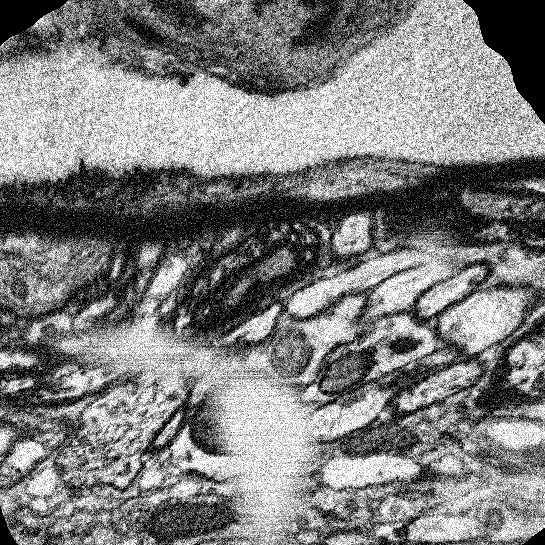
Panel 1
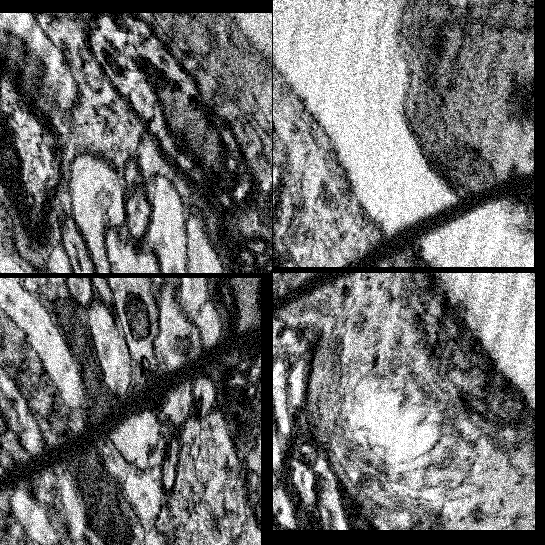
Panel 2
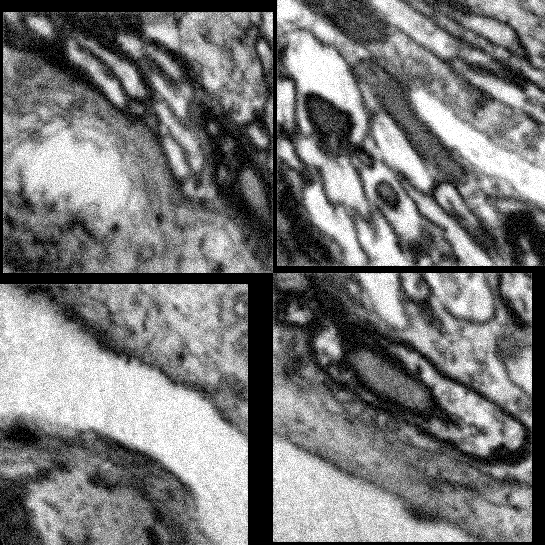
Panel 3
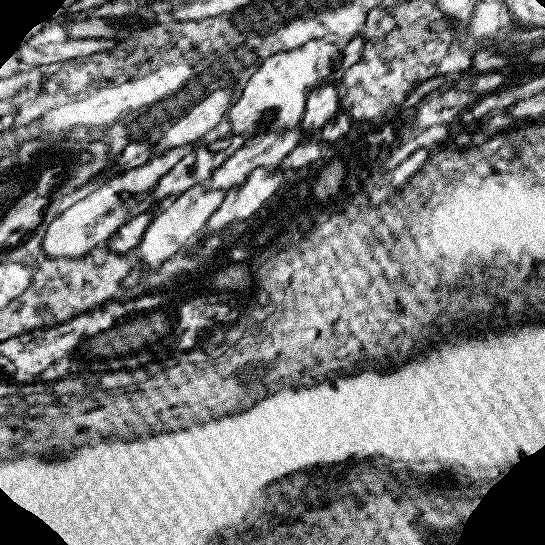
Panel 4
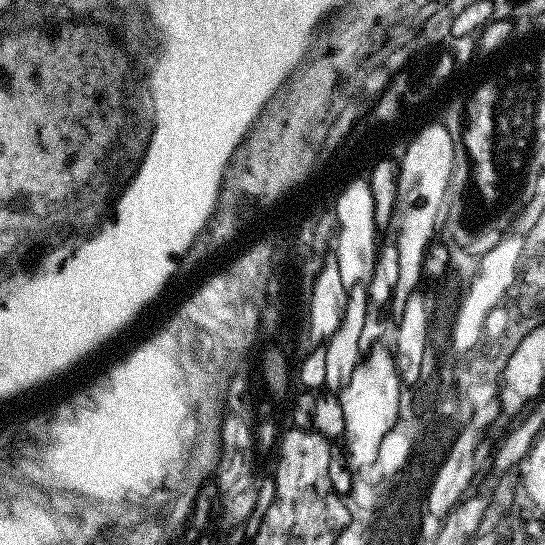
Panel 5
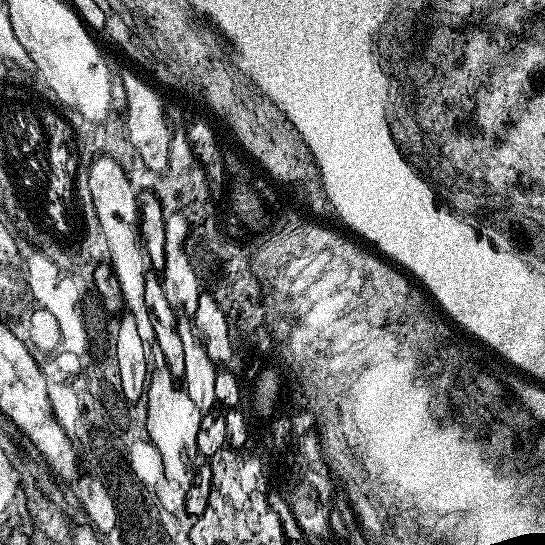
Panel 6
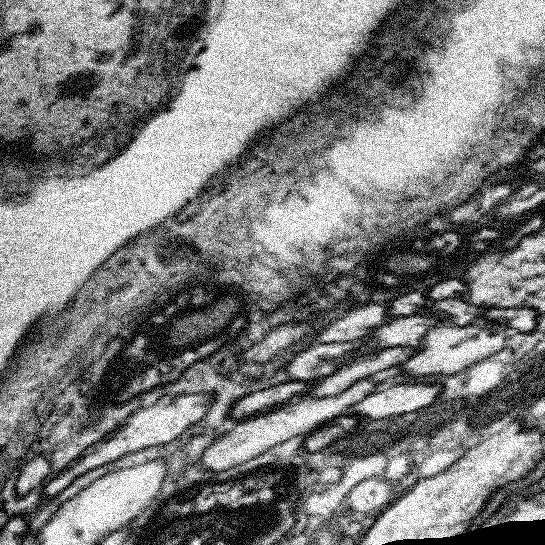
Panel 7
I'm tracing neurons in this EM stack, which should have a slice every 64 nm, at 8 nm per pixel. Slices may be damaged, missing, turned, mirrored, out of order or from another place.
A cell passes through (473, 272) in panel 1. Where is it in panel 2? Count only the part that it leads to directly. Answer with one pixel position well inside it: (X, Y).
(138, 210)

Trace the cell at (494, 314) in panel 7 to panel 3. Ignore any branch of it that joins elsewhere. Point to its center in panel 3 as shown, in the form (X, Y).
(264, 49)

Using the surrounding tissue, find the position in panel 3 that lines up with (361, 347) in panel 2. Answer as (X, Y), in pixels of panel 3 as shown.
(133, 230)

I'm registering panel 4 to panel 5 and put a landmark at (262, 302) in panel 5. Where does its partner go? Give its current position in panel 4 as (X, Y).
(304, 229)

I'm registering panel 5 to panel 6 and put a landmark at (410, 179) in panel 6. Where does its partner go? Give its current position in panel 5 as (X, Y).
(137, 191)

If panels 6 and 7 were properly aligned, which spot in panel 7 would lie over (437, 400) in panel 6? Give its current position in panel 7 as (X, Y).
(388, 99)

